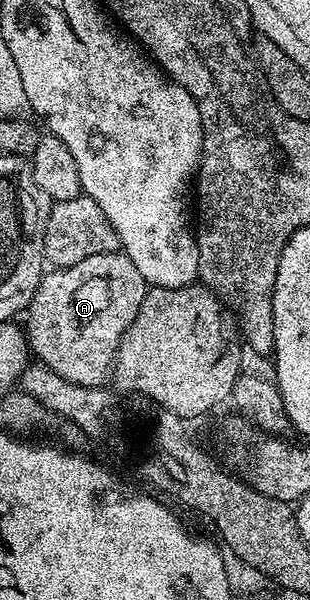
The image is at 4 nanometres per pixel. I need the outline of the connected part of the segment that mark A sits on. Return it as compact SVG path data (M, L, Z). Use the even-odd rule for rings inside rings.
M113 251L85 257L85 261L77 261L72 267L48 270L25 312L25 334L34 358L36 355L47 371L59 374L65 381L81 386L104 386L112 374L121 337L125 329L129 329L133 317L137 317L148 289L137 265L133 265L127 255Z

